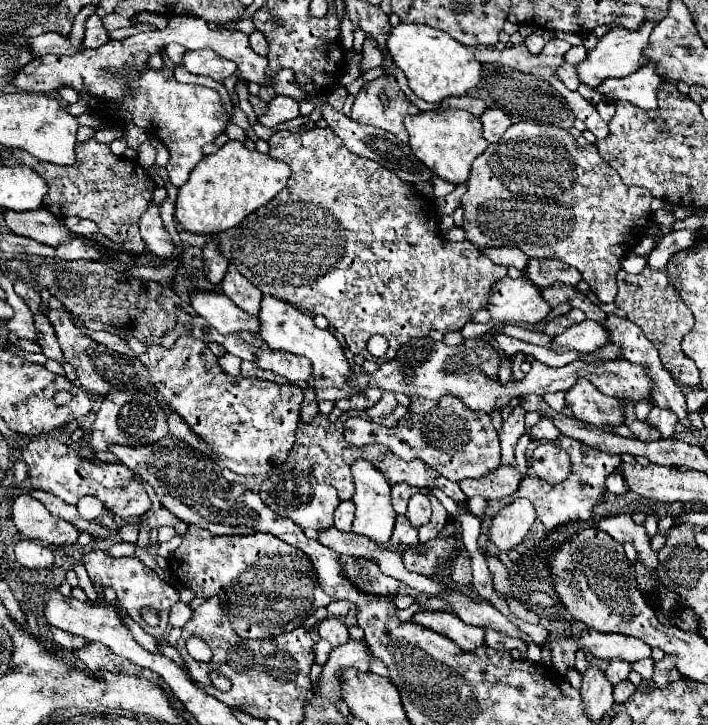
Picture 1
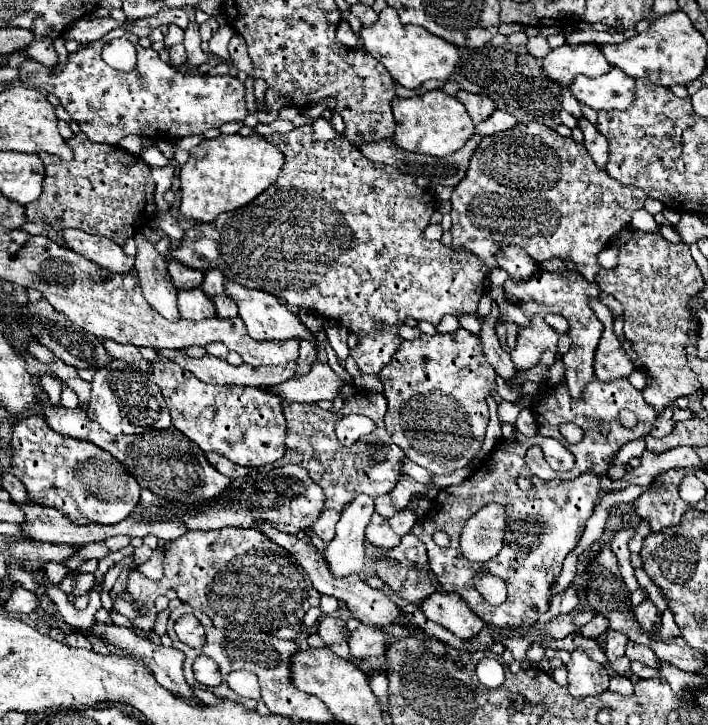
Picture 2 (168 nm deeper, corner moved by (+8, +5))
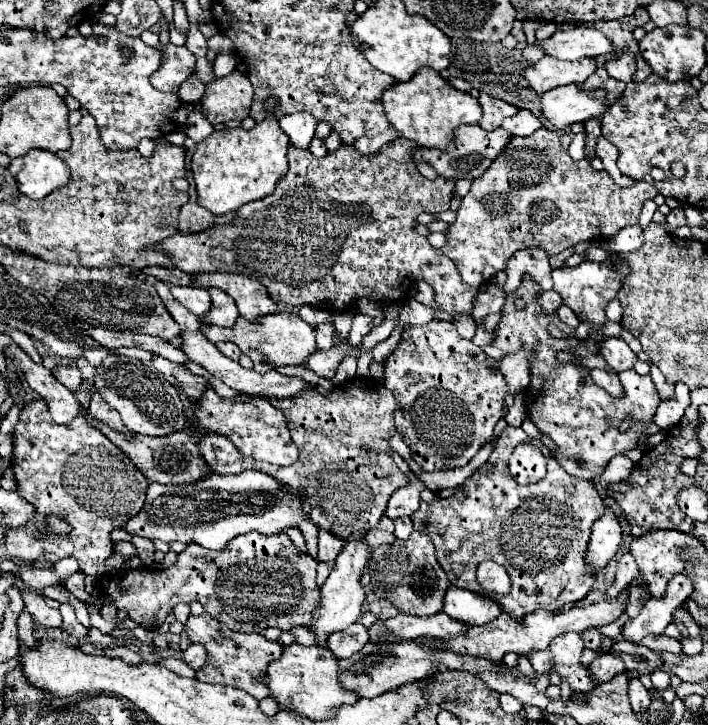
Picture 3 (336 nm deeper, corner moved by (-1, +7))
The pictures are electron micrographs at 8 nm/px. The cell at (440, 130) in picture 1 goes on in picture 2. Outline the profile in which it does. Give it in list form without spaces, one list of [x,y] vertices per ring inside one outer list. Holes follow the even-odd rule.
[[[441,90],[427,92],[423,96],[415,96],[409,100],[403,98],[393,98],[391,102],[393,116],[395,116],[395,144],[401,146],[403,150],[409,152],[419,152],[419,154],[429,154],[443,158],[447,154],[453,154],[465,146],[465,142],[475,134],[473,122],[465,110],[465,106],[449,94],[443,94]]]

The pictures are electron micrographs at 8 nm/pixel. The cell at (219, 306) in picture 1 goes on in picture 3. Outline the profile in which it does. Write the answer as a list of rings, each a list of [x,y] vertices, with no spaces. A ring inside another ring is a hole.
[[[170,286],[170,292],[172,296],[182,304],[186,306],[190,312],[194,312],[196,316],[202,316],[210,310],[212,306],[212,300],[210,300],[210,294],[208,290],[204,288],[182,288],[182,286]]]

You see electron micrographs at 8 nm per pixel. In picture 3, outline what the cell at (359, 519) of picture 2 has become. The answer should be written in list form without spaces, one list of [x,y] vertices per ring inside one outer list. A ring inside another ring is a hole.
[[[364,538],[350,540],[342,548],[342,552],[336,560],[336,566],[332,568],[326,584],[320,588],[320,604],[314,610],[314,616],[310,620],[310,630],[316,634],[316,644],[318,646],[324,648],[326,640],[332,632],[344,630],[360,618],[360,608],[362,608],[362,602],[366,598],[364,588],[360,584],[360,574],[364,572],[364,566],[368,564],[368,558],[370,558],[370,548],[368,548]]]

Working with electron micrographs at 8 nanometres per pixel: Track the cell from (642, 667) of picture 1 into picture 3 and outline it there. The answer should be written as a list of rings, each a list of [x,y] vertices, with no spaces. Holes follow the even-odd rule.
[[[600,654],[600,656],[588,666],[588,670],[590,670],[592,682],[598,686],[598,684],[602,684],[602,682],[606,682],[606,680],[612,680],[616,674],[624,672],[626,668],[624,668],[624,662],[622,662],[620,658],[612,656],[612,654]]]

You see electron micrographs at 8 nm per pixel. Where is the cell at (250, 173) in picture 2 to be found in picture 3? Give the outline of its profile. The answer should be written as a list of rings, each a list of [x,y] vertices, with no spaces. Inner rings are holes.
[[[274,116],[258,122],[252,130],[226,128],[214,130],[206,140],[196,144],[192,154],[192,174],[198,192],[198,204],[214,216],[238,210],[246,202],[254,202],[274,192],[276,182],[288,172],[288,136]]]

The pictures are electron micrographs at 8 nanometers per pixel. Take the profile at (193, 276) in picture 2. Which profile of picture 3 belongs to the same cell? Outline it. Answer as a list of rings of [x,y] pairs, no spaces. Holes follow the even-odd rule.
[[[148,266],[142,272],[146,276],[154,276],[158,280],[162,280],[166,284],[174,284],[174,286],[190,286],[192,284],[192,278],[186,272],[178,270],[178,268],[170,270],[170,268],[160,268],[160,266]]]

